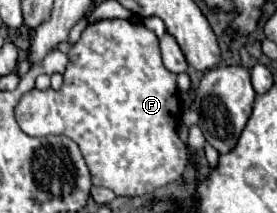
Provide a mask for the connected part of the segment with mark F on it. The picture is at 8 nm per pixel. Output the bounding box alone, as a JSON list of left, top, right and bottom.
[16,19,188,195]

